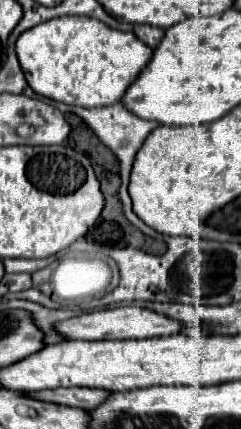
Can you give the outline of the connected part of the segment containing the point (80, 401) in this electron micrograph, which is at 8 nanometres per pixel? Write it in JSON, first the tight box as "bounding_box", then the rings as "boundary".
{"bounding_box":[26,387,110,411],"boundary":[[[68,387],[68,389],[48,389],[48,391],[32,391],[26,393],[26,397],[36,399],[36,401],[46,401],[46,403],[56,403],[56,405],[66,405],[66,407],[76,407],[90,411],[96,407],[98,401],[106,399],[110,393],[102,389],[84,389],[84,387]]]}

